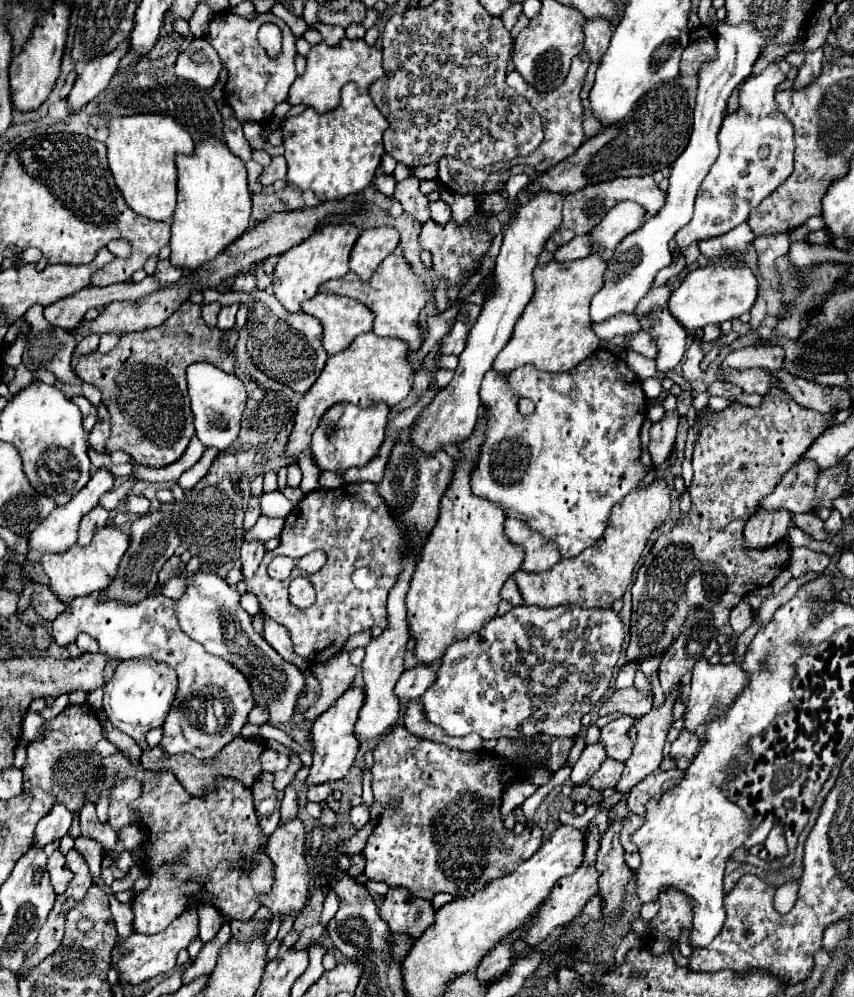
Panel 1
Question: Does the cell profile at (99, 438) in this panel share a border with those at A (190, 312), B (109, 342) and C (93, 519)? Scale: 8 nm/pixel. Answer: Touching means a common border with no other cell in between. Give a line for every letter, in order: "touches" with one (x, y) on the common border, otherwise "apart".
A: touches (110, 425)
B: apart
C: apart

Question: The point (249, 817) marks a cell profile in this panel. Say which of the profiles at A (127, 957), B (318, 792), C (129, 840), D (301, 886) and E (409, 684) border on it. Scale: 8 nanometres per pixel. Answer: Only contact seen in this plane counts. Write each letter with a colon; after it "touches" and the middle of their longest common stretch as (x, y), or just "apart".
A: touches (164, 928)
B: apart
C: touches (142, 834)
D: touches (272, 871)
E: apart

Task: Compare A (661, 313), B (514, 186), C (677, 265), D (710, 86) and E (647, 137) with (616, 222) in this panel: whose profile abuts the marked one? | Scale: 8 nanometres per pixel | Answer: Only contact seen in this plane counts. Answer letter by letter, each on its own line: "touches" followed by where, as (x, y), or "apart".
A: apart
B: apart
C: apart
D: touches (631, 233)
E: apart

